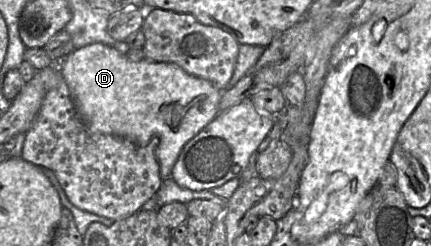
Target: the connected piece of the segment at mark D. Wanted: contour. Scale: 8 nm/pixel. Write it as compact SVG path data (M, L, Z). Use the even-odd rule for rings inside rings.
M93 43L73 49L59 62L59 66L77 115L88 130L125 138L139 146L147 146L153 139L158 139L154 155L159 163L162 179L170 177L186 143L219 113L223 91L205 79L190 75L175 63L153 62L147 59L132 62L110 46Z

